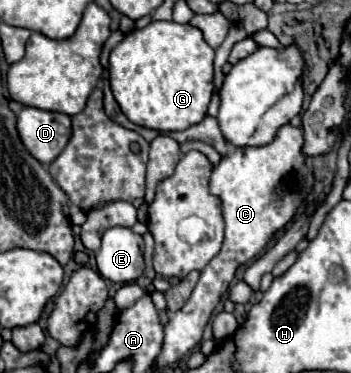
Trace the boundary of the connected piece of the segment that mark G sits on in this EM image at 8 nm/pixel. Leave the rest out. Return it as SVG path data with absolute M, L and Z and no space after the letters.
M151 21L143 29L133 29L119 41L109 55L109 79L115 101L129 121L155 129L161 133L183 131L197 125L207 115L213 93L213 59L215 51L205 43L203 33L193 25L179 25L175 21Z

